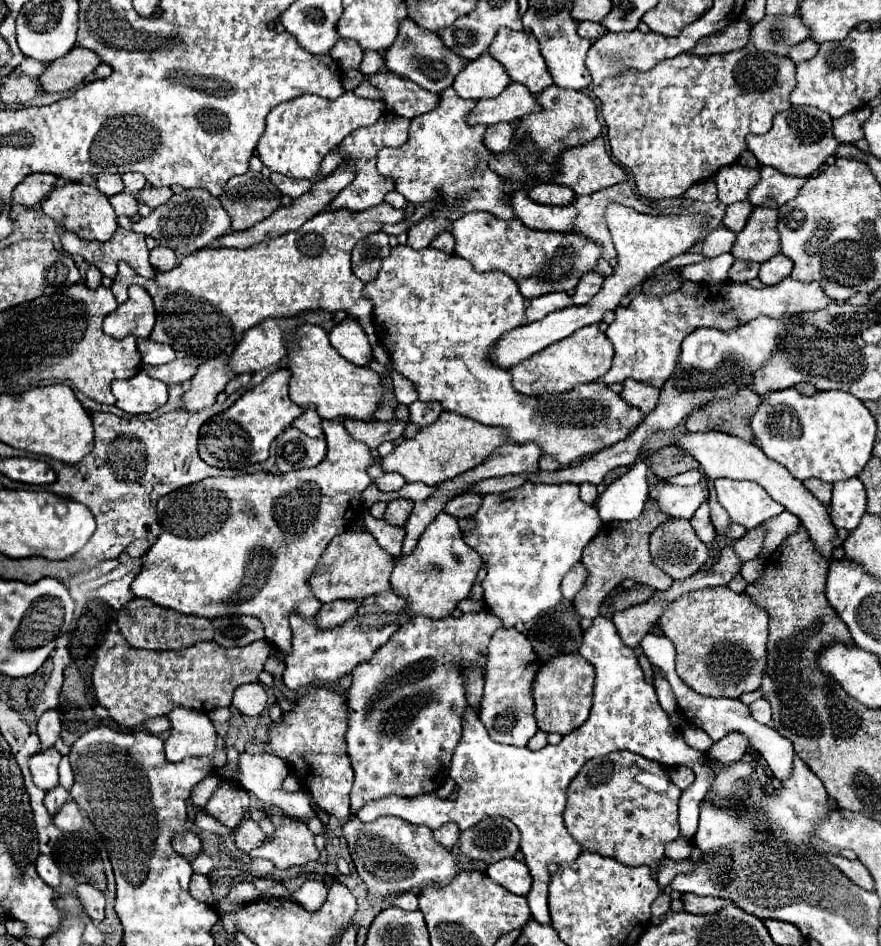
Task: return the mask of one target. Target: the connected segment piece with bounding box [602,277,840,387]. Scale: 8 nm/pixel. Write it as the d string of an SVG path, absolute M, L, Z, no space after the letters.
M786 277L774 287L762 287L756 289L748 283L700 283L700 291L694 295L682 293L680 289L654 297L640 293L636 295L628 307L616 309L616 319L608 325L606 337L614 345L614 359L610 371L602 377L602 383L624 383L626 379L650 383L654 387L662 387L664 381L672 375L678 357L680 357L680 345L684 337L698 327L716 327L722 331L736 329L760 315L772 317L772 319L796 319L796 315L802 315L804 311L818 311L828 307L830 303L840 303L824 295L820 285L816 281L804 285L800 281L794 281L792 277Z

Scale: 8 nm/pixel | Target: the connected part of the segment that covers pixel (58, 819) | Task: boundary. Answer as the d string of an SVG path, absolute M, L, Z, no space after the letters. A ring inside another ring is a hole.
M68 801L62 805L62 809L54 815L54 823L56 827L60 827L62 831L66 833L72 833L72 831L80 831L82 825L84 825L84 817L78 809L78 805L74 801Z

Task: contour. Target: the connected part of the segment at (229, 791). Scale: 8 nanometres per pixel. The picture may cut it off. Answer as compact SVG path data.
M224 779L204 811L218 817L226 827L236 829L248 811L248 793L238 783Z

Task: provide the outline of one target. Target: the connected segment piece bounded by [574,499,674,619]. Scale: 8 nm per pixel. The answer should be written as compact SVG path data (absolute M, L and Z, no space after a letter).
M648 499L646 507L638 519L610 521L610 523L602 525L598 535L584 547L584 553L582 553L582 563L588 569L588 581L586 581L584 589L578 593L578 597L574 599L574 607L582 617L586 617L586 619L598 617L604 597L614 587L618 587L624 579L634 579L636 583L646 583L646 585L654 587L656 591L666 591L672 587L672 583L674 583L672 578L666 577L652 563L652 557L648 555L648 537L664 521L668 521L668 515L660 511L660 507L656 505L654 499Z

